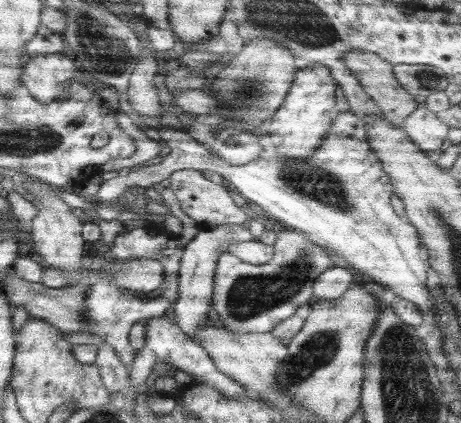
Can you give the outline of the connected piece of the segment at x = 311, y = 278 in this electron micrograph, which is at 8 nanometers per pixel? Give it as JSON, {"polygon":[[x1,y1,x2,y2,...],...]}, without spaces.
{"polygon":[[282,231,273,243,274,255,264,265,239,261,226,252,217,258,211,306,226,330,234,334,271,333,276,325,292,317,296,310,315,300,313,285,326,269,332,269,332,255,323,246,298,231]]}

